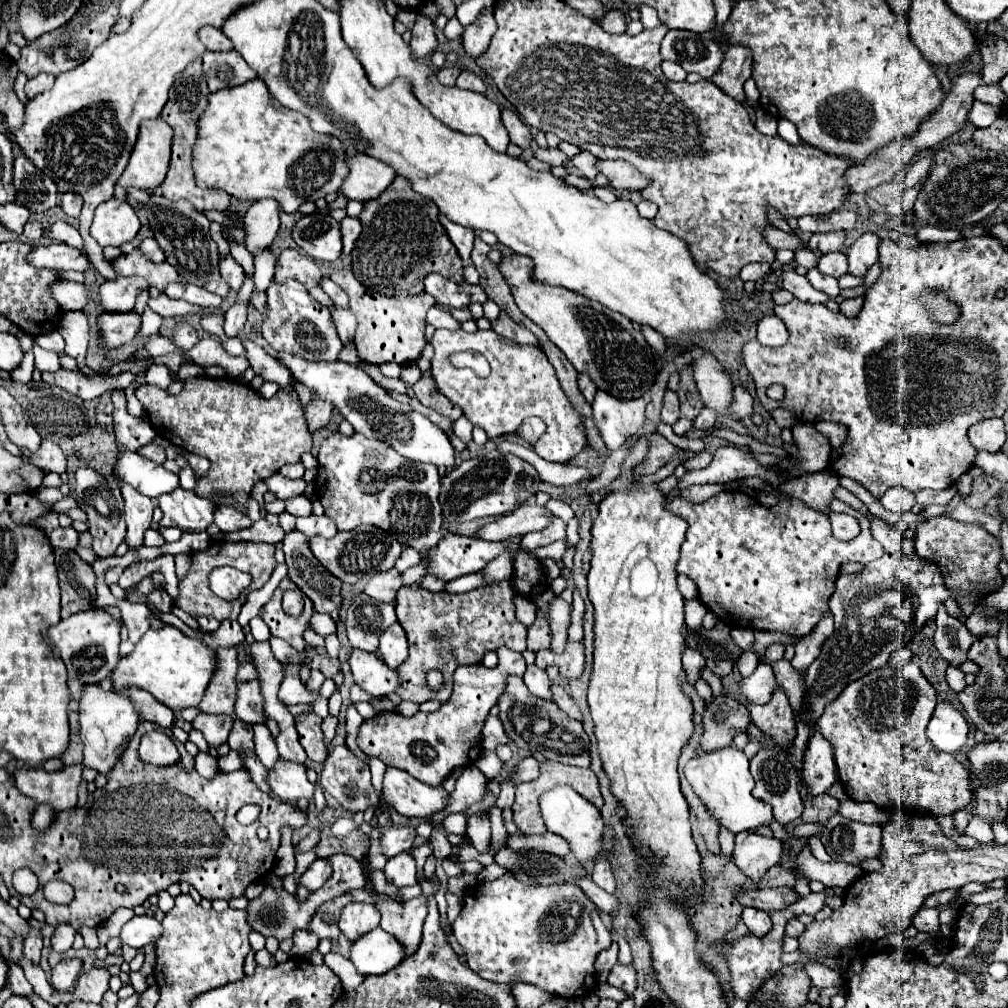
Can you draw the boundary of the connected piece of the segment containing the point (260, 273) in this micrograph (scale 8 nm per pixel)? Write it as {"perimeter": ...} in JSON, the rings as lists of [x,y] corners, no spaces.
{"perimeter":[[[265,249],[255,257],[255,291],[265,291],[269,287],[269,281],[273,279],[275,271],[275,255]]]}

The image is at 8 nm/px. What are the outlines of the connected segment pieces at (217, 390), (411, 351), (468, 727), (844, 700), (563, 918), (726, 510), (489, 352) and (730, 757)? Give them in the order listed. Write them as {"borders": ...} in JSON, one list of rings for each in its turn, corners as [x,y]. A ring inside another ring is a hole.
{"borders":[[[[189,377],[183,381],[181,393],[173,395],[169,391],[163,391],[155,385],[141,385],[135,391],[135,397],[141,401],[149,423],[153,423],[153,429],[157,431],[159,437],[171,441],[173,445],[191,451],[199,457],[207,457],[211,461],[211,467],[207,475],[197,477],[197,487],[195,493],[213,499],[219,497],[221,505],[225,507],[235,507],[239,513],[247,515],[245,501],[249,499],[249,493],[257,481],[265,481],[273,473],[277,473],[283,465],[287,463],[299,463],[303,453],[311,451],[311,435],[307,431],[307,423],[297,399],[295,391],[277,391],[271,399],[261,397],[259,391],[251,389],[249,385],[239,383],[233,377]]],[[[341,269],[331,275],[331,279],[349,295],[349,309],[357,317],[357,333],[355,333],[355,347],[359,357],[365,363],[381,365],[381,363],[393,362],[403,365],[407,361],[417,361],[423,355],[423,349],[427,345],[425,339],[425,315],[427,311],[437,303],[427,293],[419,295],[397,295],[397,297],[385,297],[379,295],[367,287],[363,287],[351,273],[351,269]]],[[[499,647],[495,653],[499,657],[499,665],[495,669],[487,669],[483,665],[457,667],[451,697],[437,711],[415,713],[413,717],[391,711],[363,721],[357,735],[359,749],[369,757],[381,759],[385,765],[403,769],[419,781],[435,787],[441,785],[455,767],[473,765],[483,751],[481,727],[485,725],[491,707],[505,691],[505,679],[509,675],[521,677],[525,673],[525,659],[521,653],[509,651],[507,647]]],[[[907,663],[899,669],[875,669],[869,675],[849,683],[833,703],[825,705],[825,711],[817,721],[817,729],[833,747],[839,781],[851,799],[869,801],[891,813],[907,811],[935,817],[951,815],[971,803],[967,779],[969,771],[953,755],[937,751],[925,735],[935,705],[937,693],[915,663]]],[[[505,873],[503,877],[477,883],[463,893],[463,909],[459,917],[451,923],[451,931],[459,945],[467,953],[467,965],[471,971],[493,983],[527,983],[541,987],[557,997],[583,999],[595,991],[595,959],[599,951],[609,947],[609,935],[601,935],[607,929],[601,923],[599,911],[593,901],[573,883],[561,883],[553,887],[529,887]]],[[[721,491],[699,505],[679,495],[669,501],[669,511],[689,523],[677,573],[695,581],[699,601],[729,627],[805,637],[829,613],[827,601],[835,591],[839,567],[845,561],[869,563],[883,555],[869,531],[869,519],[839,499],[829,503],[829,511],[849,513],[861,525],[861,533],[847,543],[833,537],[829,511],[811,511],[797,499],[763,507],[741,491]]],[[[437,329],[431,337],[431,345],[435,347],[435,357],[431,361],[431,373],[439,391],[459,405],[465,417],[481,427],[489,439],[497,439],[501,435],[517,435],[519,425],[527,417],[539,417],[547,425],[545,435],[533,445],[535,453],[547,461],[565,463],[573,459],[587,447],[587,431],[581,415],[573,409],[567,395],[563,393],[559,379],[553,371],[553,365],[547,361],[545,353],[535,345],[519,345],[511,339],[503,339],[495,331],[475,331],[465,333],[461,329]],[[459,351],[477,351],[487,357],[491,363],[491,375],[481,379],[471,373],[471,369],[455,369],[447,357]]],[[[725,747],[719,751],[711,751],[705,757],[691,759],[685,765],[685,777],[693,793],[705,805],[707,813],[717,821],[719,827],[725,827],[733,835],[743,831],[759,831],[761,827],[769,827],[773,823],[773,809],[751,795],[755,781],[749,773],[749,759],[741,749]]]]}

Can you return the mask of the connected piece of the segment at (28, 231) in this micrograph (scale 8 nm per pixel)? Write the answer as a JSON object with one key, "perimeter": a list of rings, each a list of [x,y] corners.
{"perimeter":[[[29,221],[27,225],[25,225],[25,231],[23,231],[23,235],[29,239],[29,241],[39,241],[41,237],[43,237],[43,233],[41,233],[41,223],[37,223],[37,221]]]}

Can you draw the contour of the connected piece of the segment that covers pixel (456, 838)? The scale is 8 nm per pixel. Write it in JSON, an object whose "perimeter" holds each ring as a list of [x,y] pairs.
{"perimeter":[[[463,833],[463,835],[449,835],[449,841],[451,841],[451,845],[453,845],[453,853],[449,855],[449,859],[455,859],[455,857],[459,855],[459,849],[461,849],[465,843],[471,843],[471,839],[469,839],[467,833]]]}

